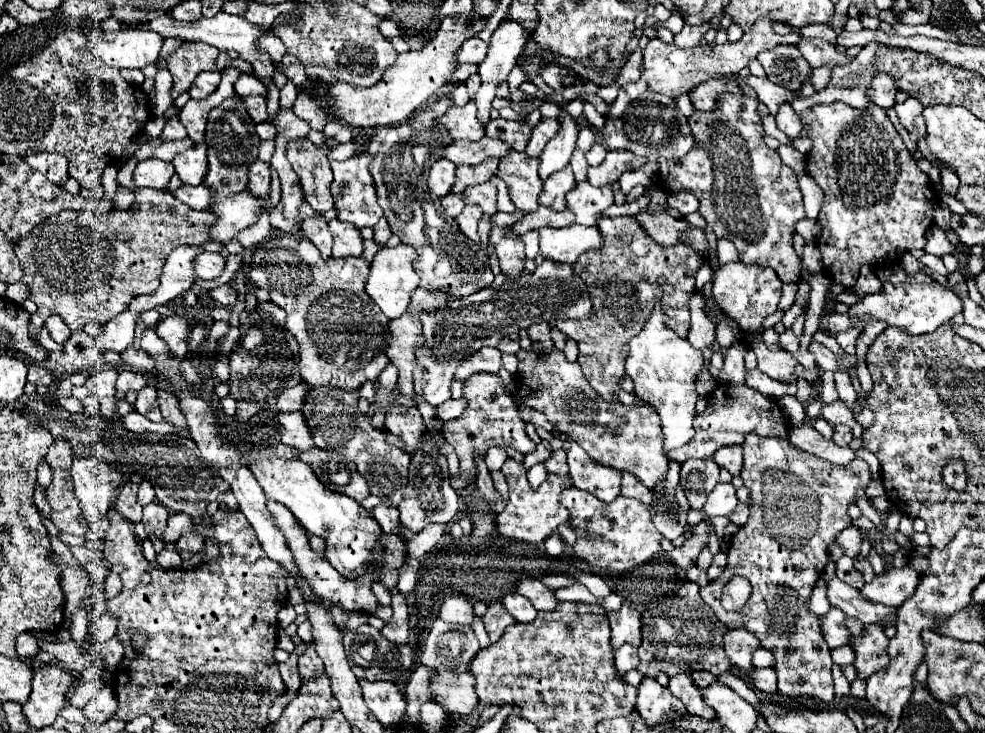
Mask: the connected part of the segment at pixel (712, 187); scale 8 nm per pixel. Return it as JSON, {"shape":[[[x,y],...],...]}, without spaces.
{"shape":[[[724,94],[718,102],[716,112],[694,112],[690,118],[692,136],[696,140],[694,148],[682,160],[660,160],[658,182],[666,192],[692,190],[700,200],[700,214],[712,226],[716,236],[724,236],[734,242],[738,256],[746,264],[770,266],[784,284],[792,284],[800,280],[802,264],[792,246],[792,230],[798,220],[804,218],[802,194],[798,186],[798,178],[792,168],[788,168],[776,150],[764,144],[764,128],[760,116],[756,112],[756,98],[748,94]]]}

